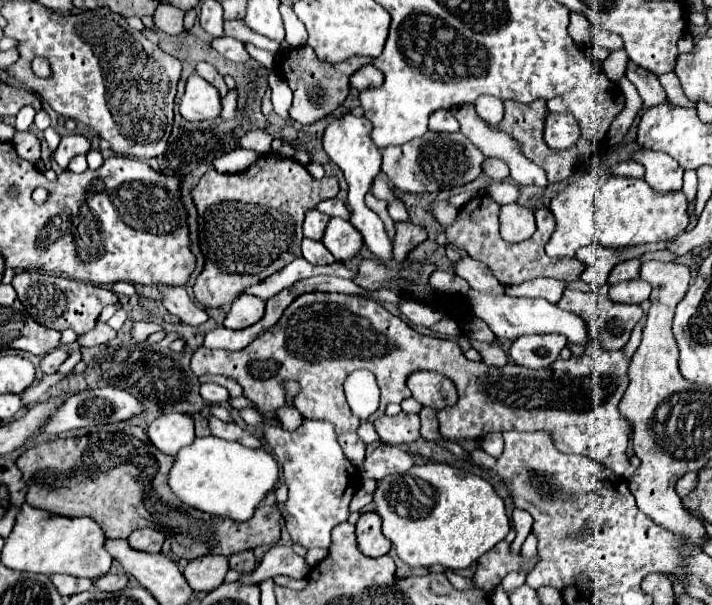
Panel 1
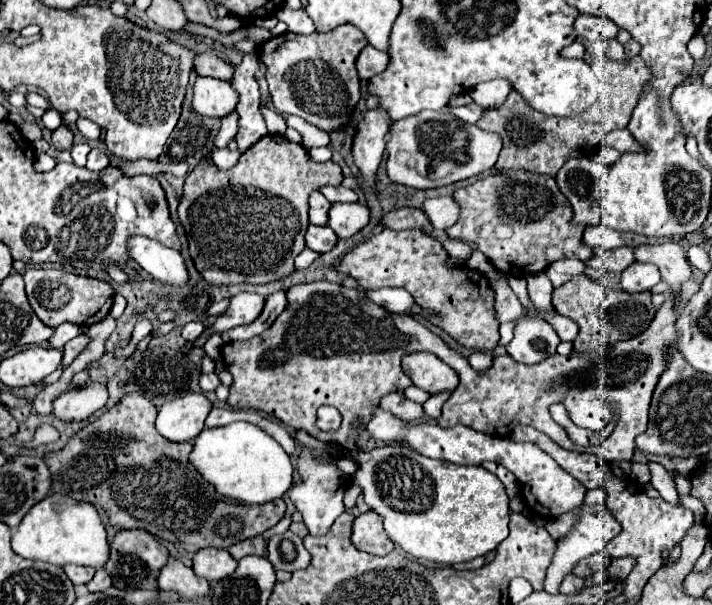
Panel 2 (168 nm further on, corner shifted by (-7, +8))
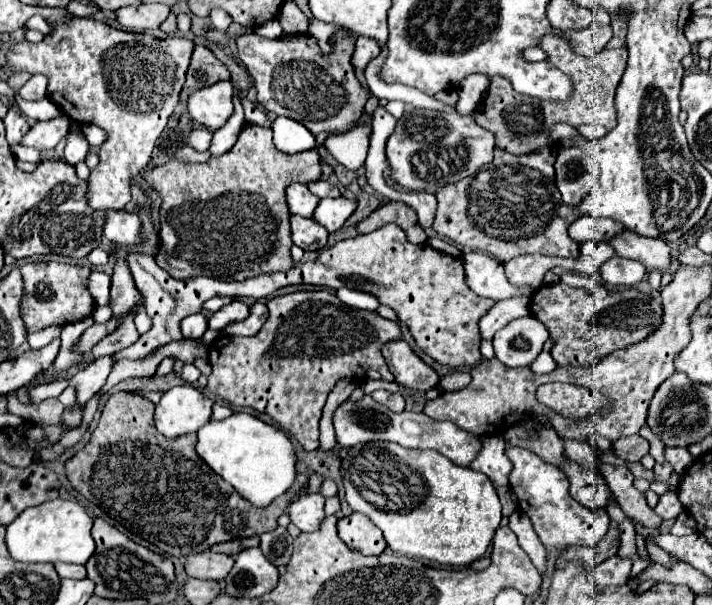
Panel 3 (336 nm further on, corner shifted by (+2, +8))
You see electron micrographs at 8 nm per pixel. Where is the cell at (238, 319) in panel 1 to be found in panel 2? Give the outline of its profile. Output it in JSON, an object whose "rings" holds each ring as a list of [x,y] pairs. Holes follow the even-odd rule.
{"rings":[[[240,292],[238,296],[230,298],[230,304],[228,304],[228,310],[220,316],[216,316],[214,324],[196,340],[188,346],[188,350],[192,348],[202,348],[204,342],[212,336],[212,334],[222,334],[230,328],[236,328],[236,326],[242,326],[242,324],[248,324],[248,322],[254,322],[260,312],[264,308],[264,296],[256,294],[256,292]]]}

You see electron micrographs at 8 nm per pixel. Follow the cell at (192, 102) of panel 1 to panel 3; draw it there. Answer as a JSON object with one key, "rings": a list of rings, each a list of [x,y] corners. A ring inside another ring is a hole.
{"rings":[[[217,82],[213,86],[201,88],[189,96],[189,114],[195,122],[207,126],[209,130],[221,128],[233,114],[233,86],[231,82]]]}

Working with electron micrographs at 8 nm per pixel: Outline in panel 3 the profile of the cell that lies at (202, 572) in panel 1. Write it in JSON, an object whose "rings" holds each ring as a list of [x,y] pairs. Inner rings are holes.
{"rings":[[[211,550],[189,554],[185,558],[185,572],[199,580],[223,580],[233,568],[233,556],[215,554]]]}

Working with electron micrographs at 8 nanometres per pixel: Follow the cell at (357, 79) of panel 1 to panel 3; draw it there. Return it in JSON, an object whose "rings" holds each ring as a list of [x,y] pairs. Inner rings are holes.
{"rings":[[[359,36],[357,38],[357,44],[355,44],[355,52],[353,52],[353,58],[351,58],[351,64],[355,70],[365,70],[365,66],[375,58],[379,56],[379,46],[375,44],[375,40],[371,38],[363,38]]]}

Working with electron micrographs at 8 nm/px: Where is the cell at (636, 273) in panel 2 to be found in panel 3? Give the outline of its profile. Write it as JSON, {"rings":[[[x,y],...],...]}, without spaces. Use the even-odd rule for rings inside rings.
{"rings":[[[613,256],[611,260],[607,260],[603,264],[601,276],[609,284],[625,288],[625,286],[639,284],[647,276],[647,268],[643,264],[639,264],[637,260],[627,260],[627,258]]]}

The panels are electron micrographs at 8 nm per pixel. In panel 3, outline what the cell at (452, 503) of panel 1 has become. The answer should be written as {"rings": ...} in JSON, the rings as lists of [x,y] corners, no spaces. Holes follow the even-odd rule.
{"rings":[[[393,442],[351,446],[347,458],[341,460],[341,476],[345,484],[345,500],[351,510],[369,516],[395,554],[449,566],[467,566],[487,552],[501,522],[501,504],[499,496],[495,496],[495,488],[491,488],[491,480],[487,480],[483,472],[471,472],[471,468],[453,464],[435,450],[409,450]]]}

